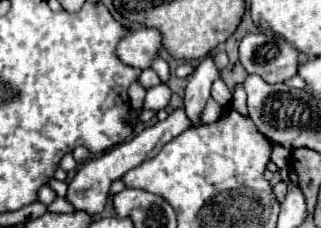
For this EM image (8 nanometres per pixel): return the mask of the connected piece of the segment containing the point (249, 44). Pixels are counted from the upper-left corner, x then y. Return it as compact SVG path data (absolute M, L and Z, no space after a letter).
M247 34L239 44L239 58L245 70L263 76L269 84L285 82L299 70L297 50L277 34Z

